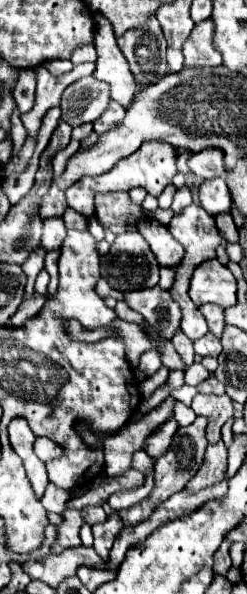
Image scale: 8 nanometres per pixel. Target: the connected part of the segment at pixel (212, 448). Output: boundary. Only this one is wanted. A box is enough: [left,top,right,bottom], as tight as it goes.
[185,441,227,493]

